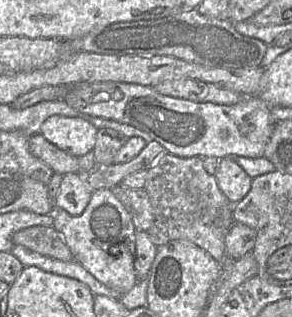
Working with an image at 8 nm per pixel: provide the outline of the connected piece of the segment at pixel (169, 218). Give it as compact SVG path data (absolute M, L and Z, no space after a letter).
M164 152L148 169L144 190L149 196L154 210L154 222L146 231L149 239L157 247L174 240L188 240L203 248L220 263L226 259L225 238L235 223L233 205L220 190L217 179L203 166L203 158L182 158Z

